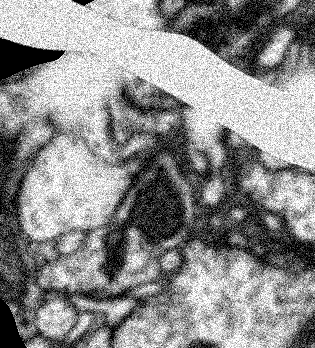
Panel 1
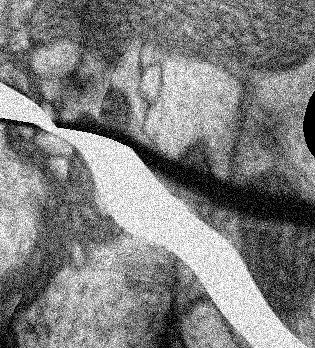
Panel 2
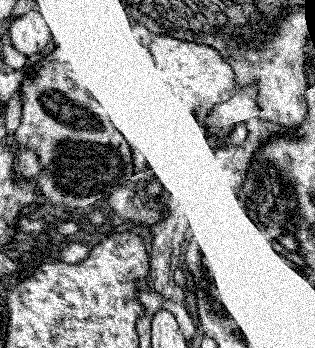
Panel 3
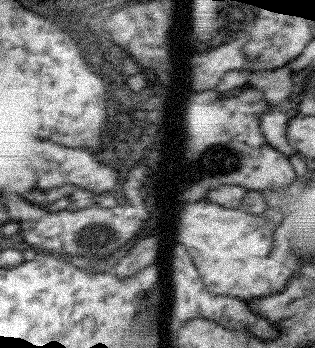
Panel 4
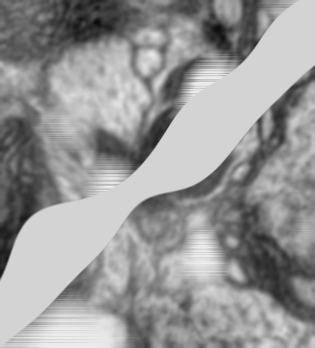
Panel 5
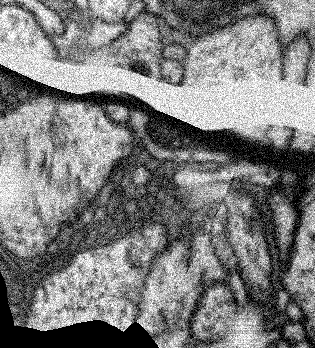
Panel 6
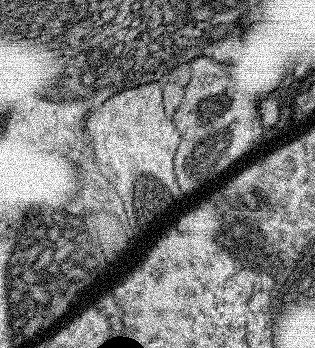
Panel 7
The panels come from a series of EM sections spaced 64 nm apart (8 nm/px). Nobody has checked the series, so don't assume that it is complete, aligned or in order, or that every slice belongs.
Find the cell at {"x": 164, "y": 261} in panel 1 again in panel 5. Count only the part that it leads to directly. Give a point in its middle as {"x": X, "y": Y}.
{"x": 239, "y": 174}

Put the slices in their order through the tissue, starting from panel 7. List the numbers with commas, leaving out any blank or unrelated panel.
7, 2, 5, 3, 1, 6, 4

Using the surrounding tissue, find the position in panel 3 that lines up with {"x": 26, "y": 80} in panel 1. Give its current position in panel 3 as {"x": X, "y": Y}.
{"x": 305, "y": 65}

